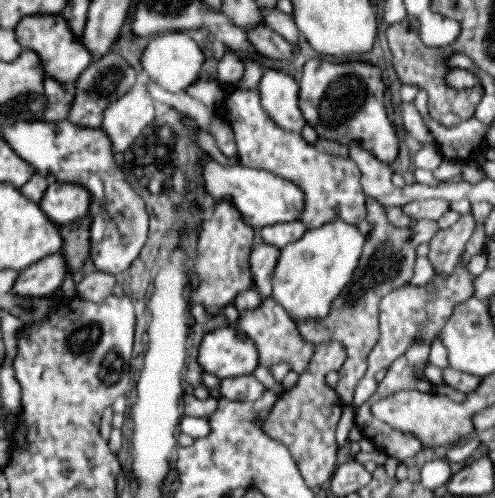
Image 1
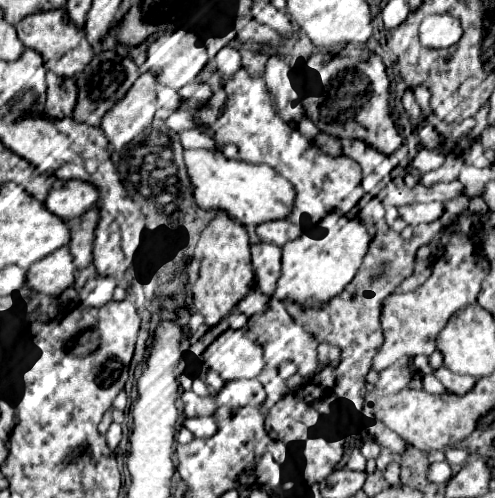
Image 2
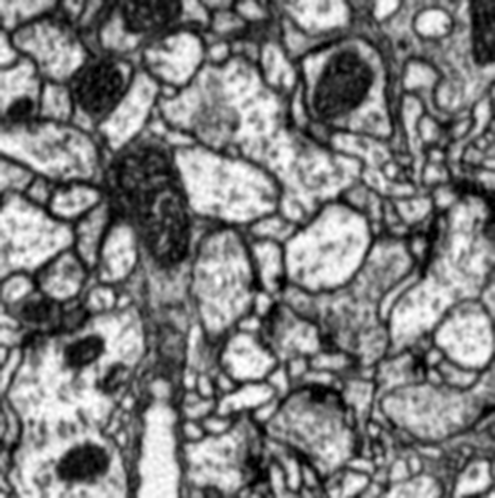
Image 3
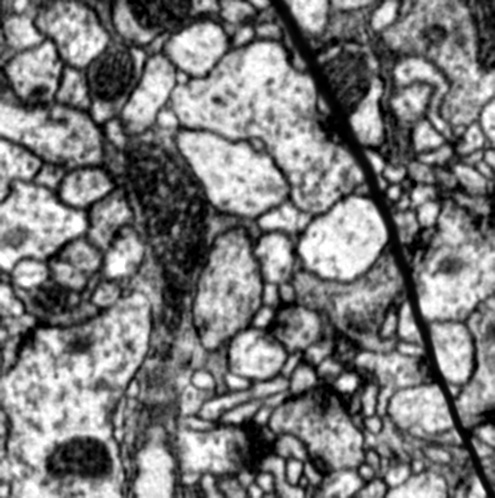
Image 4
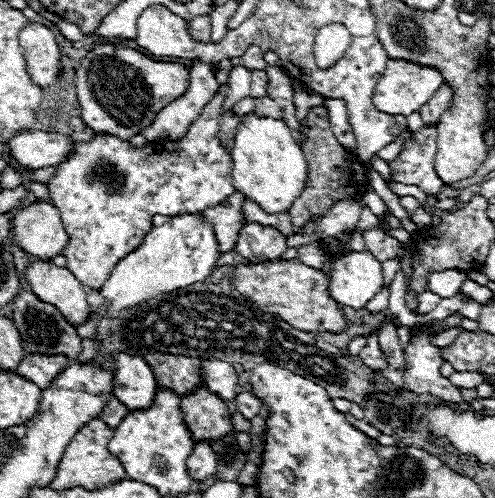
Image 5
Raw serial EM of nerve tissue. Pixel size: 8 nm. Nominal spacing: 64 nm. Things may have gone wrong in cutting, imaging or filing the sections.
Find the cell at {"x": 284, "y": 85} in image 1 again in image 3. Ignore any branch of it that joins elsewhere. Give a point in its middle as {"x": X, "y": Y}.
{"x": 279, "y": 71}

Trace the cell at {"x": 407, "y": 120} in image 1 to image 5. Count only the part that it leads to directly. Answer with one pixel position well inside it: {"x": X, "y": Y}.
{"x": 200, "y": 27}

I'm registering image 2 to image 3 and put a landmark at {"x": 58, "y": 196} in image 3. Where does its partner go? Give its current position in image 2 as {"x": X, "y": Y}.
{"x": 60, "y": 189}

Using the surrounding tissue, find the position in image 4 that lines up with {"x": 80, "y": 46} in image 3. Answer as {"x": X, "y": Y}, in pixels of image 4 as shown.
{"x": 99, "y": 35}

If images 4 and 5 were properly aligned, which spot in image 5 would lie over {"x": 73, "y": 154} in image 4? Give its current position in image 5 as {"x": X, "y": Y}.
{"x": 102, "y": 390}

